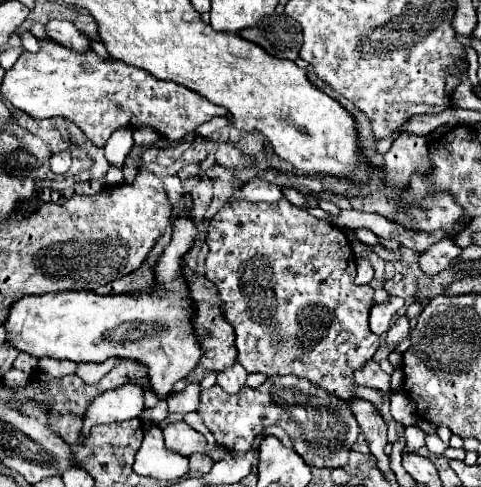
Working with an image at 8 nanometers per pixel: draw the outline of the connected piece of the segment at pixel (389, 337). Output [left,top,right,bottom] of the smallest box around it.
[386,315,410,347]

